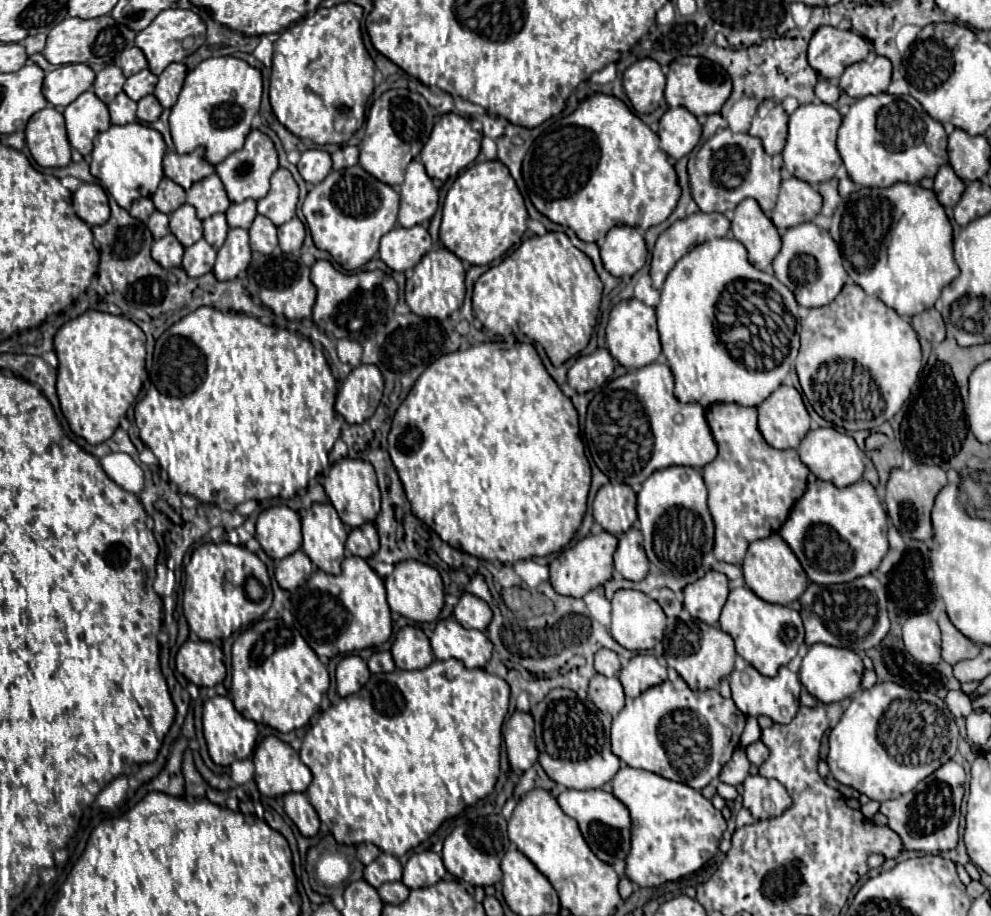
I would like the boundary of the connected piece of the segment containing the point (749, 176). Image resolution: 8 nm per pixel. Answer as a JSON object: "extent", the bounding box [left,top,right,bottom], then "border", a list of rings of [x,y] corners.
{"extent":[687,128,781,214],"border":[[[729,128],[715,132],[699,148],[697,156],[691,158],[687,164],[687,174],[689,174],[689,186],[691,186],[693,200],[697,202],[701,212],[723,214],[727,210],[735,210],[735,206],[741,200],[753,198],[759,202],[765,214],[771,214],[777,202],[779,184],[781,184],[779,170],[773,168],[771,156],[765,154],[761,140],[749,134],[735,134]]]}

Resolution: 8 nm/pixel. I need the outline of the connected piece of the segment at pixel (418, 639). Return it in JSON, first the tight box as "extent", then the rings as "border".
{"extent":[391,626,435,670],"border":[[[405,626],[403,630],[399,630],[391,646],[391,654],[395,666],[401,670],[421,670],[435,660],[429,638],[423,634],[423,630],[413,626]]]}

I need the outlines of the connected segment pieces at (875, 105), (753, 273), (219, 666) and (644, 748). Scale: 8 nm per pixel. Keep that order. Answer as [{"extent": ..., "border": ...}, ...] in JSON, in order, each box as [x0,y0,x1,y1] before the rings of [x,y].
[{"extent":[837,96,947,188],"border":[[[865,96],[857,100],[849,114],[843,118],[837,138],[837,150],[843,158],[843,164],[851,176],[851,180],[859,186],[867,188],[887,188],[897,182],[917,184],[921,178],[933,178],[941,166],[947,164],[947,134],[941,122],[933,120],[923,106],[913,96]]]},{"extent":[657,238,789,406],"border":[[[717,238],[695,246],[685,258],[681,258],[669,272],[663,288],[661,302],[657,304],[657,326],[661,336],[663,354],[667,356],[669,368],[675,376],[675,396],[679,402],[697,402],[709,406],[715,402],[739,404],[739,406],[759,406],[787,376],[789,368],[779,366],[773,370],[749,370],[737,364],[727,348],[719,342],[715,334],[716,304],[723,288],[733,280],[757,280],[773,282],[773,276],[753,268],[747,260],[747,250],[741,242],[733,238]]]},{"extent":[175,640,225,686],"border":[[[187,640],[175,658],[177,670],[197,686],[215,686],[225,678],[225,664],[213,654],[211,642]]]},{"extent":[611,678,745,790],"border":[[[681,678],[675,682],[665,680],[663,684],[645,690],[637,698],[627,698],[623,710],[613,718],[611,752],[631,768],[643,768],[667,780],[683,782],[695,790],[703,790],[707,784],[719,778],[721,768],[739,746],[745,720],[745,714],[737,710],[735,702],[731,698],[723,698],[717,690],[695,692]]]}]

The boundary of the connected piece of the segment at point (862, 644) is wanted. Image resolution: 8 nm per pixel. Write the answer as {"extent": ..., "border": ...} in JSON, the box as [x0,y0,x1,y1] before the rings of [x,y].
{"extent":[801,574,889,650],"border":[[[873,574],[855,578],[853,582],[821,586],[809,584],[801,602],[801,618],[805,626],[805,644],[811,648],[813,644],[829,644],[837,648],[851,648],[851,650],[869,650],[879,646],[881,640],[889,632],[889,618],[885,608],[885,590],[881,588],[879,580]]]}

